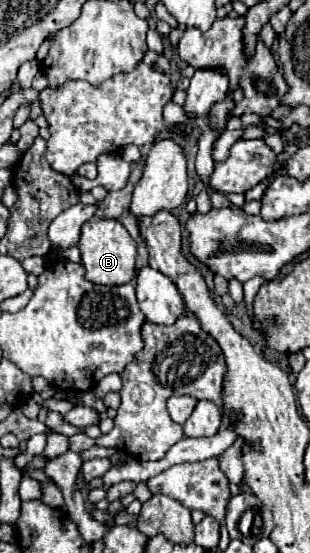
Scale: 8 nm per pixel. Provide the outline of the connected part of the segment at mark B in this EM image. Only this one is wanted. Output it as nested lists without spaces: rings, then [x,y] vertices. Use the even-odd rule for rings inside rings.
[[[91,219],[81,227],[81,263],[85,267],[85,279],[97,285],[123,285],[135,277],[137,245],[117,219]]]

